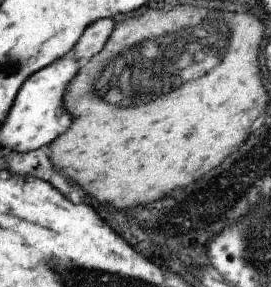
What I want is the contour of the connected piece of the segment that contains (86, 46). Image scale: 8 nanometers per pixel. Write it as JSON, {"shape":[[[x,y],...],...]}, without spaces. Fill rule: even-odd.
{"shape":[[[107,17],[93,22],[83,32],[83,36],[79,38],[76,48],[73,48],[71,51],[74,56],[77,56],[80,67],[85,66],[95,54],[99,54],[103,50],[105,44],[111,38],[113,30],[115,30],[115,24],[113,18]]]}

